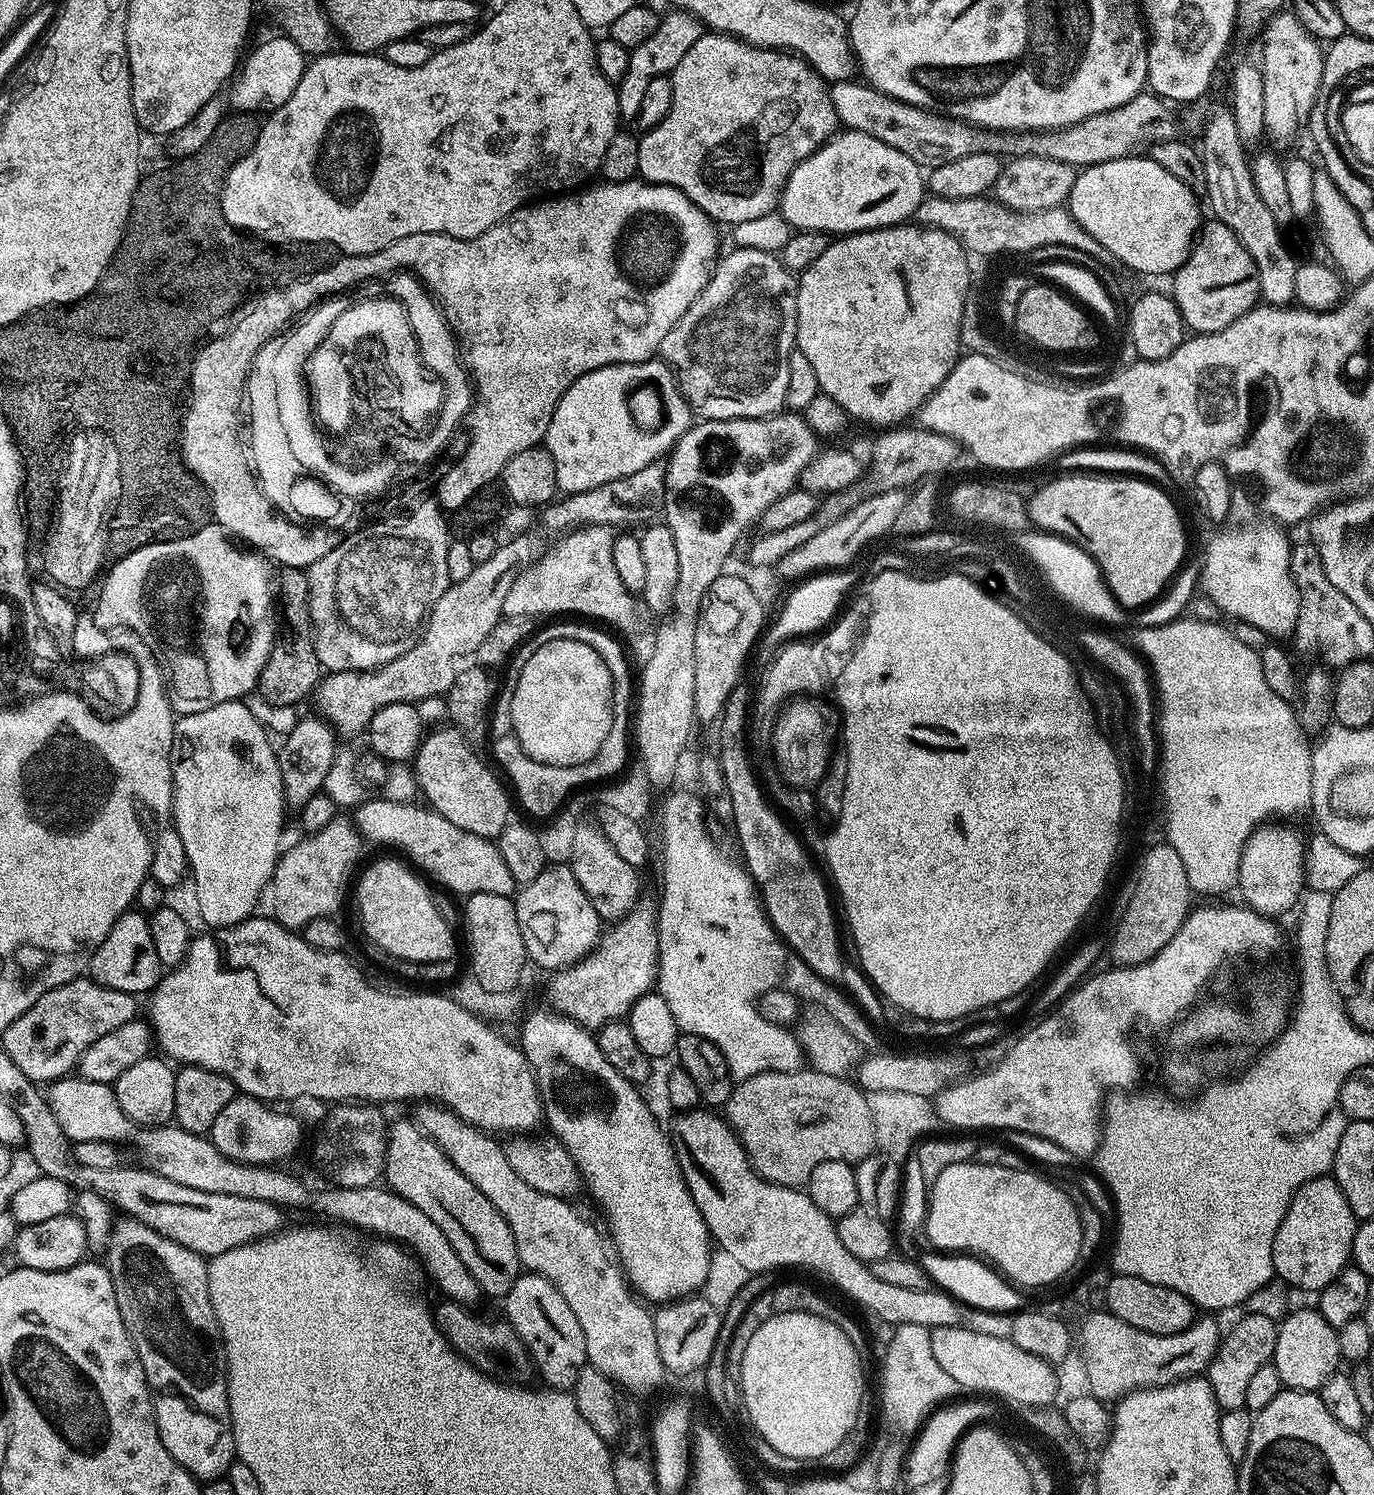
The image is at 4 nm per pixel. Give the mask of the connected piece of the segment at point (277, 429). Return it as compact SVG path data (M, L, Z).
M263 362L256 367L256 373L251 381L255 419L250 424L250 464L254 469L255 479L264 496L281 516L298 518L298 508L294 506L292 498L294 490L304 482L316 480L322 474L316 472L316 468L308 468L308 464L304 464L304 460L296 456L296 448L292 448L293 440L288 440L290 429L284 428L284 416L280 416L280 384L276 380L276 372L272 372L267 362Z

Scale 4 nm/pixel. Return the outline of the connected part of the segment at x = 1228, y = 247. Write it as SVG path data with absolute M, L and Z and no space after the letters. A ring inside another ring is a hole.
M1215 218L1201 223L1186 262L1171 277L1170 295L1193 333L1217 332L1242 318L1261 299L1258 270L1234 231Z

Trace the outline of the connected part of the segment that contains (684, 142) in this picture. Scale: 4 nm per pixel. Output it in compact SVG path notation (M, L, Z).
M702 34L690 50L678 62L676 69L670 73L674 86L674 98L670 102L670 110L658 126L647 129L639 137L638 146L638 176L639 179L650 184L665 184L677 188L694 202L717 225L733 226L747 222L750 219L761 218L773 211L780 203L780 192L784 184L790 178L796 164L801 164L811 152L816 151L837 131L838 121L836 111L832 106L832 96L829 85L822 77L812 69L805 60L789 52L781 52L771 48L758 48L754 44L746 44L743 40L737 40L735 36L727 34Z

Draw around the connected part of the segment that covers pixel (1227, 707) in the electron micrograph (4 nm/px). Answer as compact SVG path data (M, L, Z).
M1179 618L1172 620L1168 624L1154 625L1152 627L1141 627L1140 633L1136 636L1135 647L1138 649L1139 655L1146 661L1147 667L1150 669L1151 675L1156 675L1156 684L1154 680L1154 688L1158 693L1158 737L1159 737L1159 751L1166 756L1166 806L1168 807L1168 843L1171 844L1174 850L1178 850L1178 858L1182 858L1182 866L1186 866L1186 878L1190 878L1190 886L1193 893L1204 896L1212 896L1208 898L1220 898L1223 892L1233 891L1237 887L1237 880L1239 878L1239 862L1242 858L1244 847L1247 845L1248 839L1252 836L1258 826L1263 825L1264 819L1267 816L1292 816L1295 812L1300 812L1309 807L1312 803L1312 748L1310 747L1310 740L1308 744L1305 730L1300 727L1300 721L1297 713L1294 711L1293 705L1287 700L1278 698L1278 694L1274 694L1274 690L1270 690L1270 686L1266 686L1266 678L1262 678L1262 662L1260 661L1259 651L1254 647L1251 648L1248 644L1243 644L1238 637L1232 632L1227 632L1220 624L1211 624L1208 620L1186 620L1187 618Z

